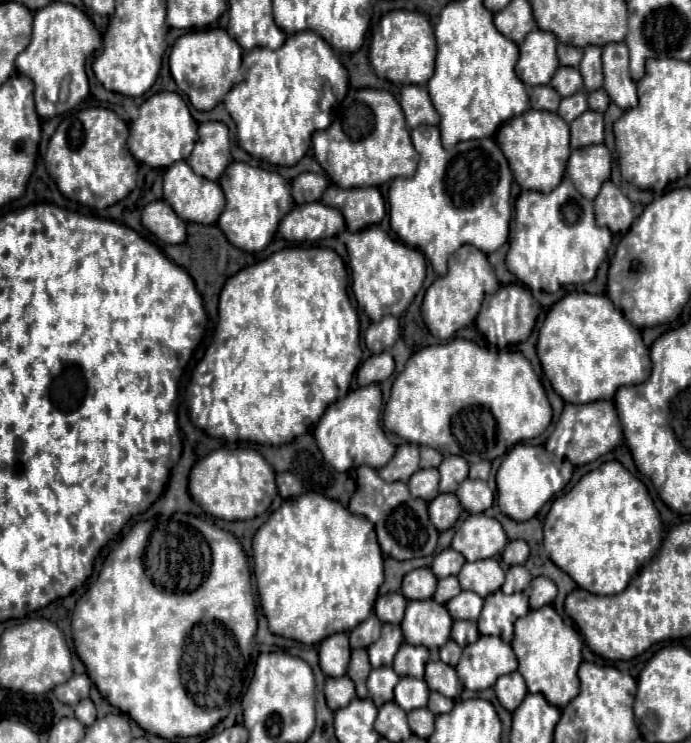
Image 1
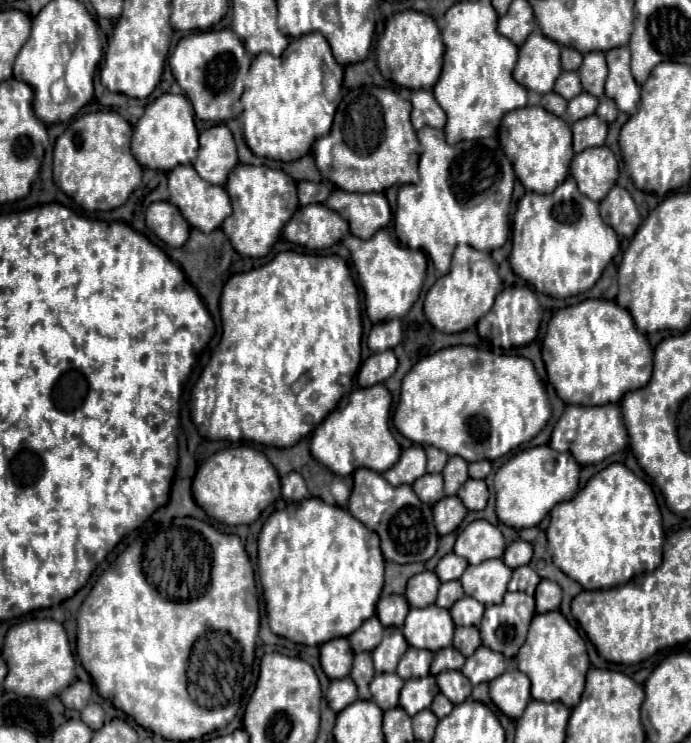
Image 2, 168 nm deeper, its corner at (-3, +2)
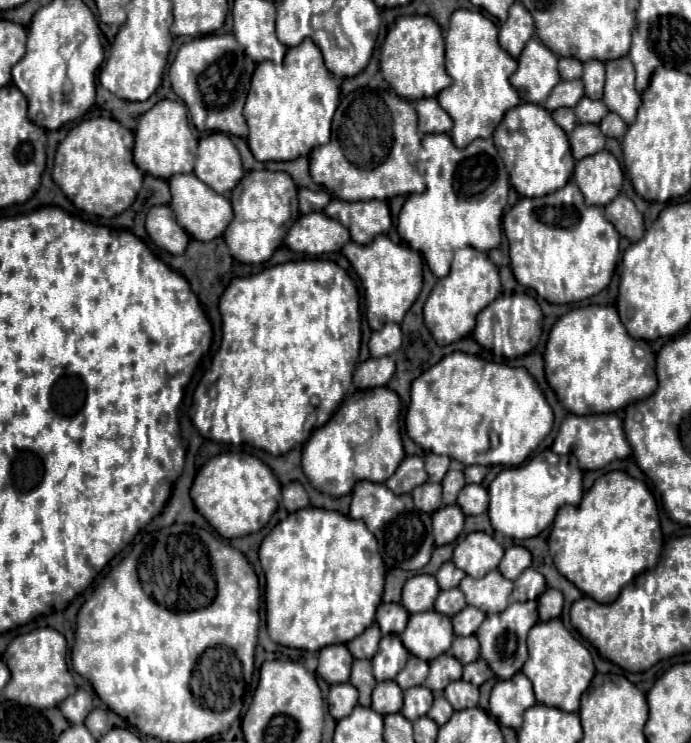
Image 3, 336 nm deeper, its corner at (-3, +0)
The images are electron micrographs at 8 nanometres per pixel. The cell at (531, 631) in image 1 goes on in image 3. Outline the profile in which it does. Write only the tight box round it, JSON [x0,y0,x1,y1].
[522,618,596,712]

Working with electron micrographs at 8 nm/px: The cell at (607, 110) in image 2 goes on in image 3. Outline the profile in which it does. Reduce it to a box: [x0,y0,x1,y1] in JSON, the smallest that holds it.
[600,112,626,140]

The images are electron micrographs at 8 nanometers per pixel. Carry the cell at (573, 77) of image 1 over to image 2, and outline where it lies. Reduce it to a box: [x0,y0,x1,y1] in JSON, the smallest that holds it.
[554,72,582,100]

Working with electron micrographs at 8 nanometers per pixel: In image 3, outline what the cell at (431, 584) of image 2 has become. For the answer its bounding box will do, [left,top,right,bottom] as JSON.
[402,574,440,614]

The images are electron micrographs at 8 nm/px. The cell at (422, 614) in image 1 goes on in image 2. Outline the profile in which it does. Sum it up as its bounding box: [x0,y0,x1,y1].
[402,604,454,652]

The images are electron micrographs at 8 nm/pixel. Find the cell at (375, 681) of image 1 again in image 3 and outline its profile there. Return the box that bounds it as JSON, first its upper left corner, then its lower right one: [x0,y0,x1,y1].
[372,680,402,716]

